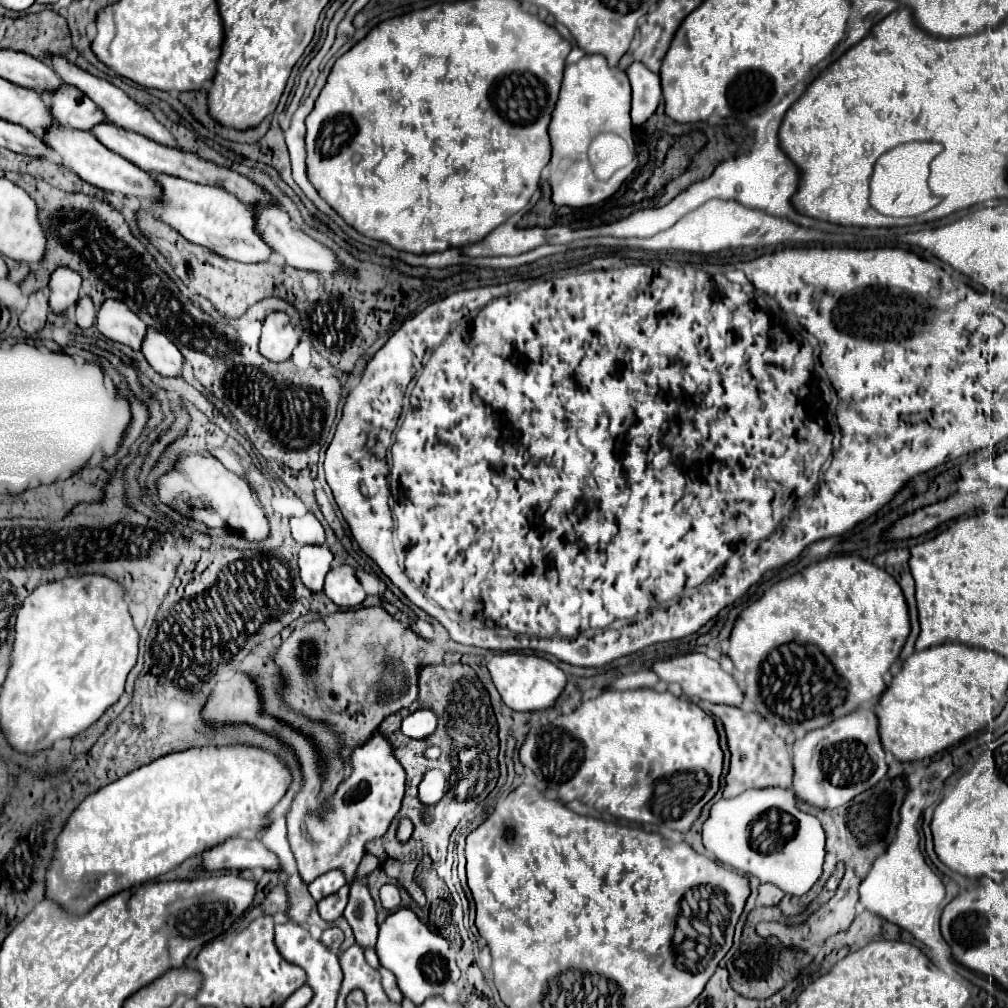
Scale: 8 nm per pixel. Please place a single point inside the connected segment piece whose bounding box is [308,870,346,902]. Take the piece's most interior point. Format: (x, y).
(331, 882)

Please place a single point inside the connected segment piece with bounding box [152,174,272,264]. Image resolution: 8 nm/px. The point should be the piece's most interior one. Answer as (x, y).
(205, 215)

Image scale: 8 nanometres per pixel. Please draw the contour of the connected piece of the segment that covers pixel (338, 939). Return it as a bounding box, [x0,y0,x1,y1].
[322,926,344,950]

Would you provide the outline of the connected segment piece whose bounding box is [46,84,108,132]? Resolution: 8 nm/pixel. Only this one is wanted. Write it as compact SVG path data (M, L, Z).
M62 84L58 92L52 92L46 96L50 102L52 116L62 124L70 128L78 128L84 132L92 132L94 126L108 122L104 112L78 88L70 84Z

